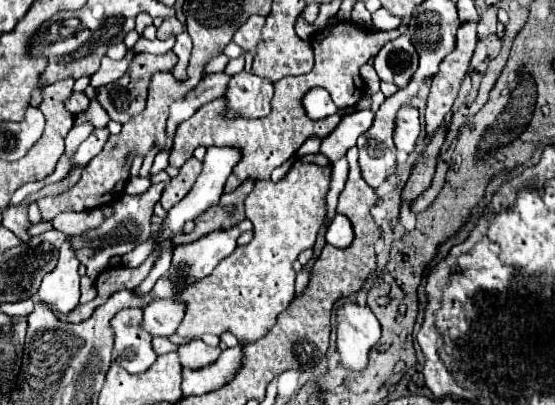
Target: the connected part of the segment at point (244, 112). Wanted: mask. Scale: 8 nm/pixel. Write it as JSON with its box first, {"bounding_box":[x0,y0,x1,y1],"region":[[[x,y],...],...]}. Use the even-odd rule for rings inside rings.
{"bounding_box":[223,71,273,119],"region":[[[241,71],[231,77],[225,91],[225,113],[223,117],[257,119],[269,115],[273,99],[273,83],[253,73]]]}

